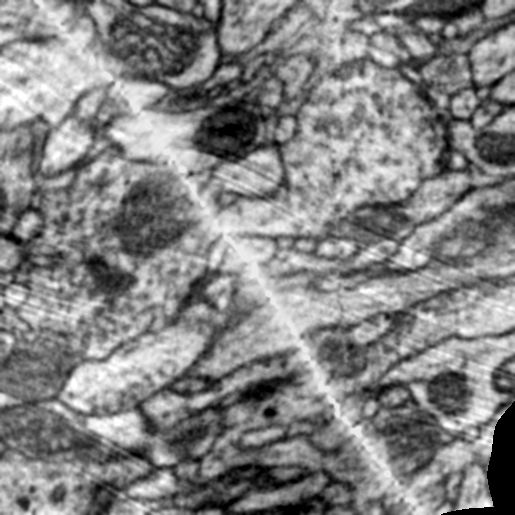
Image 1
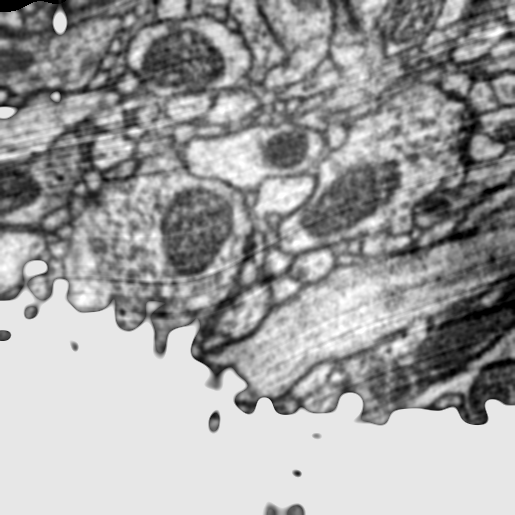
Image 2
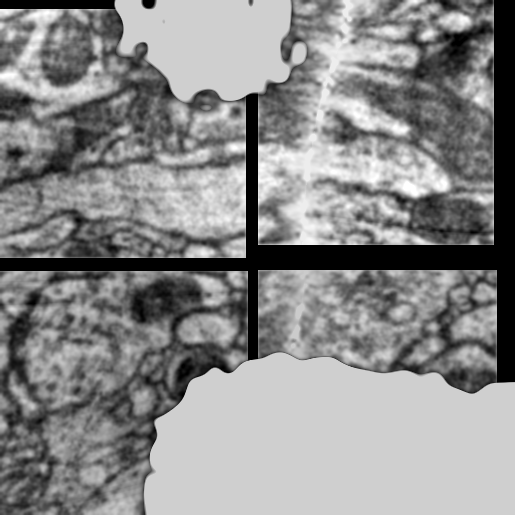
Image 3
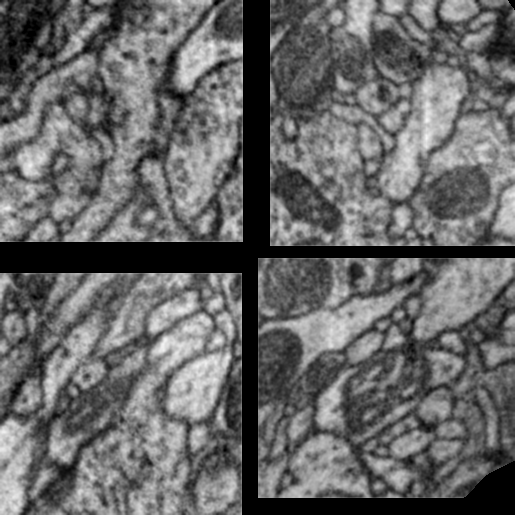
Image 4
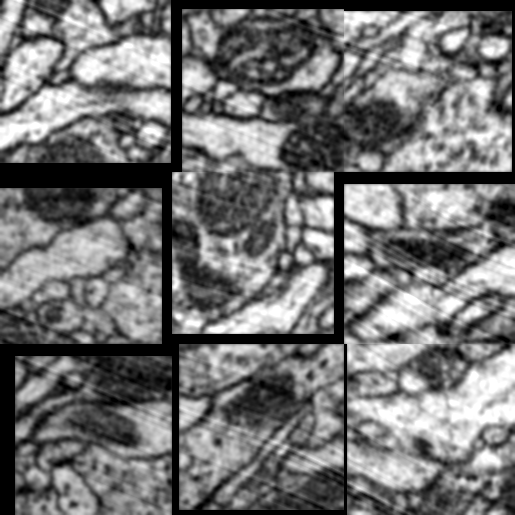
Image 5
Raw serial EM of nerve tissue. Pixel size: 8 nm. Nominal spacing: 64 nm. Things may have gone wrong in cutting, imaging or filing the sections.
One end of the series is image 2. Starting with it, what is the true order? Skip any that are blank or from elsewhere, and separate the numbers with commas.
2, 3, 1, 4, 5

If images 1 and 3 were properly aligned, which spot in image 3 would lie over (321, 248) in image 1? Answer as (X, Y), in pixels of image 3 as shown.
(143, 244)

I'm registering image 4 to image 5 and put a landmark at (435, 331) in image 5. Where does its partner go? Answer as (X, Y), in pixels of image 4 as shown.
(54, 333)

